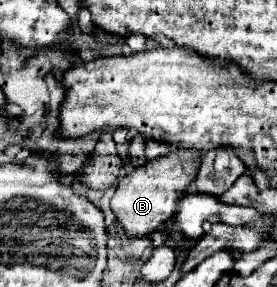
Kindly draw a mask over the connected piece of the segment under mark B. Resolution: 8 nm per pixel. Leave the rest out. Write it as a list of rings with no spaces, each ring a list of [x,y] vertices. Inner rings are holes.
[[[176,150],[166,156],[156,158],[156,172],[148,166],[138,168],[132,174],[120,178],[114,196],[112,196],[112,212],[116,220],[124,224],[124,232],[128,238],[144,238],[158,230],[168,218],[176,212],[176,200],[186,192],[188,184],[194,180],[200,168],[200,154],[192,154],[188,150]],[[128,224],[128,226],[126,226]]]

